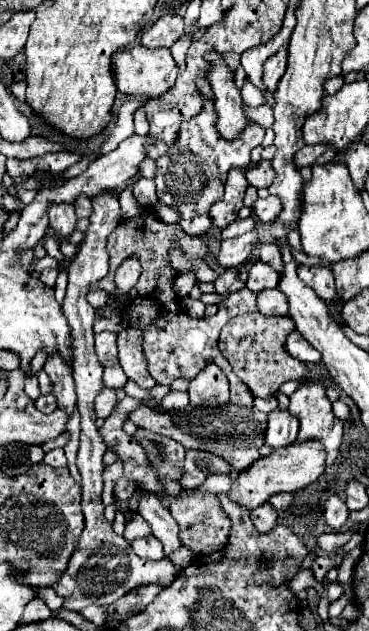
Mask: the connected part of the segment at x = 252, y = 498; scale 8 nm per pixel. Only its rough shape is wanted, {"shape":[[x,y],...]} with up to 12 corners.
{"shape":[[293,442],[233,482],[229,498],[253,510],[325,474],[325,450]]}

